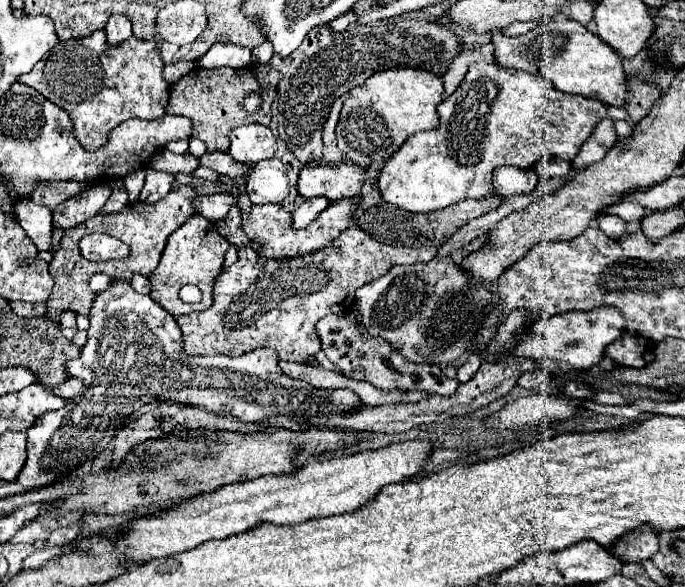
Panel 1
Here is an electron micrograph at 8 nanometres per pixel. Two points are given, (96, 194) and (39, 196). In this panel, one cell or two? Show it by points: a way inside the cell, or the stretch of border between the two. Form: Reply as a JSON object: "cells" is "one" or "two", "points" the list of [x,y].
{"cells":"two","points":[[52,212],[56,212],[57,207],[59,205],[65,204],[65,201],[68,201],[71,197],[78,195],[83,189],[88,188],[88,186]]}

